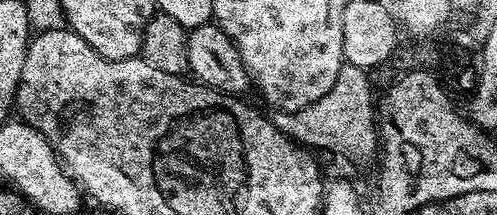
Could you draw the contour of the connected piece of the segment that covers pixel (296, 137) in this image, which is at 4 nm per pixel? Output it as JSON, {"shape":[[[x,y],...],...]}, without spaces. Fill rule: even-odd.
{"shape":[[[343,63],[340,74],[336,74],[336,82],[332,82],[332,90],[328,90],[324,98],[298,112],[275,111],[272,122],[299,146],[307,143],[307,136],[311,149],[327,148],[328,151],[339,152],[358,164],[366,164],[380,152],[380,132],[376,127],[376,96],[374,100],[374,92],[370,89],[370,80],[366,76],[369,76],[367,69]]]}

